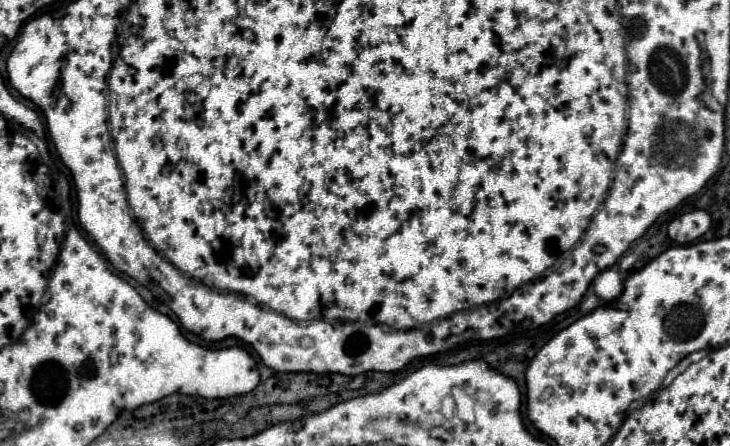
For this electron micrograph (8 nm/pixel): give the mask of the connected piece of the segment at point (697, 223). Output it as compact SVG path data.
M693 210L689 214L675 218L669 224L669 238L679 244L689 244L699 236L703 236L709 226L711 226L711 216L705 210Z

